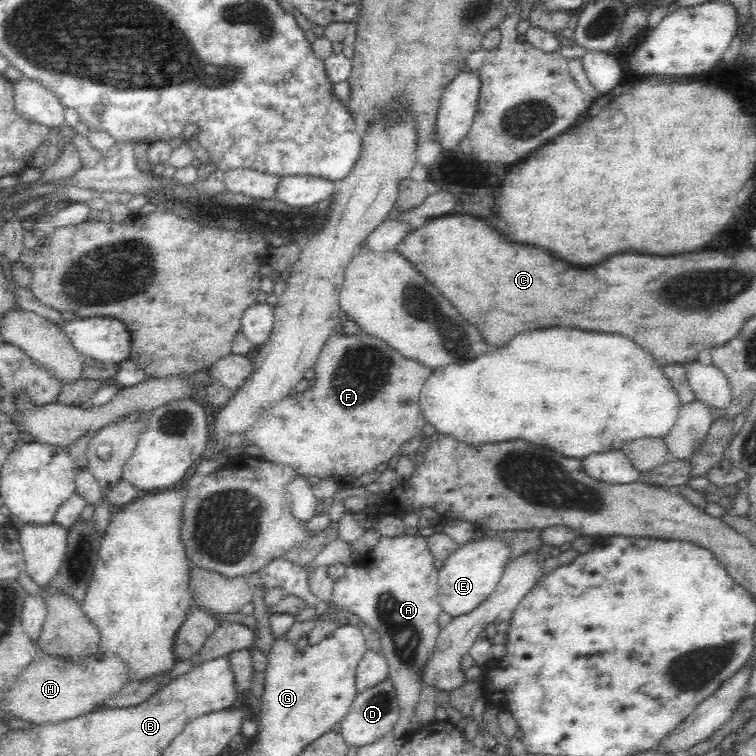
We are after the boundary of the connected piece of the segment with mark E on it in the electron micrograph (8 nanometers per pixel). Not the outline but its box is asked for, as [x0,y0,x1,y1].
[438,538,510,617]

